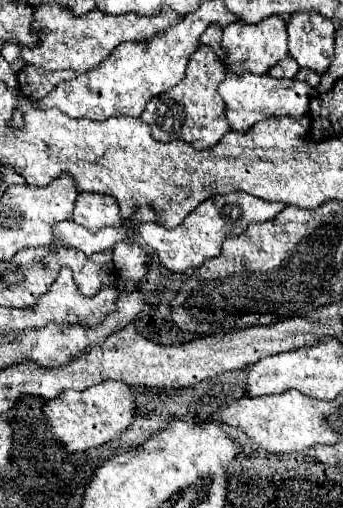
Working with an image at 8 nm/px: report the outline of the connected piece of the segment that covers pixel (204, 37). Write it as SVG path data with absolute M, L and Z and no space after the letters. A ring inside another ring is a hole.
M211 25L207 30L201 35L200 44L205 44L213 46L218 58L223 61L225 59L225 53L221 48L221 27Z

